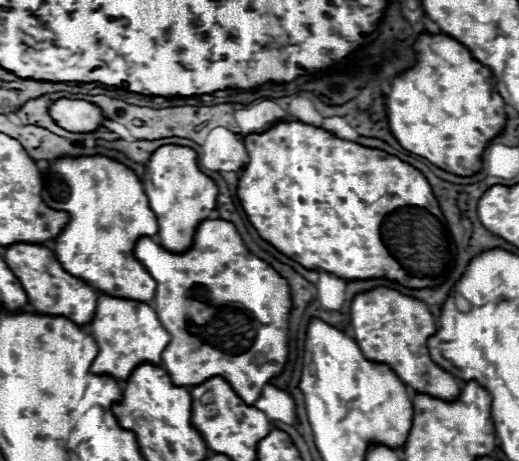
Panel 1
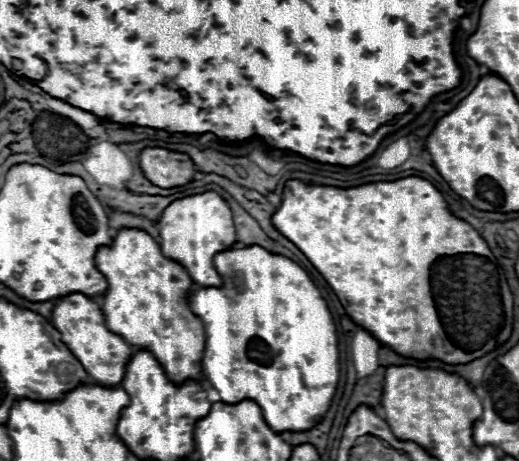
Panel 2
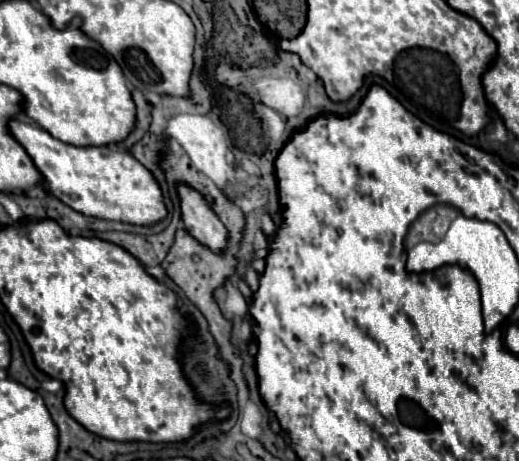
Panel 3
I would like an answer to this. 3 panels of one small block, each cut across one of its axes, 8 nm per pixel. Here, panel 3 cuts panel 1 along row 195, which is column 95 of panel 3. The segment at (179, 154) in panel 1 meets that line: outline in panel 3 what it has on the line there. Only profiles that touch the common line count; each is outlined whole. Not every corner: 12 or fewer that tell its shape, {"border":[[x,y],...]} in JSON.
{"border":[[18,118],[44,188],[84,216],[150,226],[160,186],[128,152],[78,148]]}

